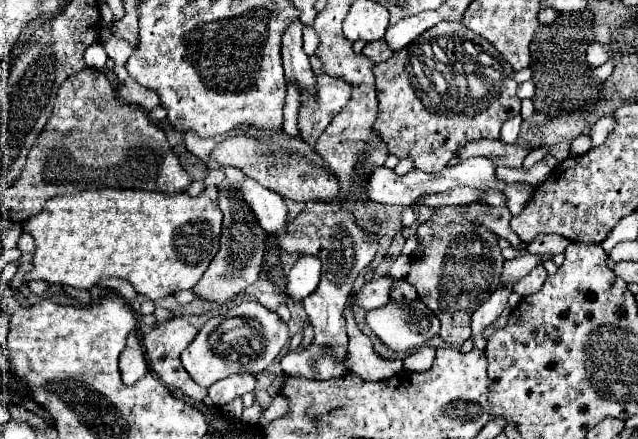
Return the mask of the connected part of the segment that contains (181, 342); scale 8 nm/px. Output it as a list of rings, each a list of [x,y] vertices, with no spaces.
[[[174,318],[161,326],[149,331],[145,337],[143,337],[143,345],[147,349],[147,357],[149,357],[149,365],[151,365],[151,371],[161,379],[161,383],[165,383],[167,387],[173,387],[173,389],[179,389],[185,397],[193,399],[193,401],[203,401],[203,397],[207,395],[207,389],[203,389],[201,385],[197,385],[189,373],[183,369],[181,361],[179,361],[179,355],[181,351],[185,351],[193,339],[197,335],[197,329],[191,325],[191,323],[174,323]]]

